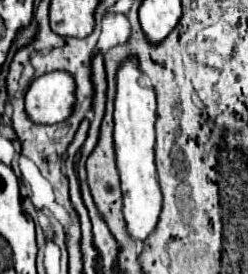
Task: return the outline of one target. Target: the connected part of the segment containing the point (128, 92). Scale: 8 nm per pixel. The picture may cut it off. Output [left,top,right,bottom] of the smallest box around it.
[115,58,161,242]

